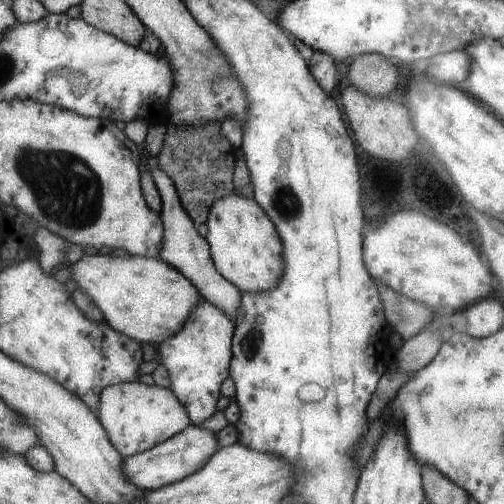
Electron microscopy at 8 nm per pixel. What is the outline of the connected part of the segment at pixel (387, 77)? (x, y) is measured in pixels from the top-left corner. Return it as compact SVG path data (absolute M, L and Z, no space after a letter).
M362 54L349 66L349 86L361 89L370 96L391 97L398 84L396 61L380 54Z

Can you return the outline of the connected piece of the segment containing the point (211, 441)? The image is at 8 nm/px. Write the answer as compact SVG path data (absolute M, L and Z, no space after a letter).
M190 424L184 431L171 436L156 447L125 458L126 477L129 478L130 484L137 485L140 489L156 490L201 471L220 450L218 433L200 425Z

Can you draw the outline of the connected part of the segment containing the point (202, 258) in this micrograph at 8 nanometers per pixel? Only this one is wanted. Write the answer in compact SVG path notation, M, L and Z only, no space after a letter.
M150 155L146 164L150 168L162 200L160 216L164 221L165 234L159 258L184 273L201 290L202 297L206 301L223 310L230 320L235 320L238 308L240 308L240 300L242 300L240 291L216 270L208 241L200 236L197 226L184 210L172 178L158 166L158 157Z

